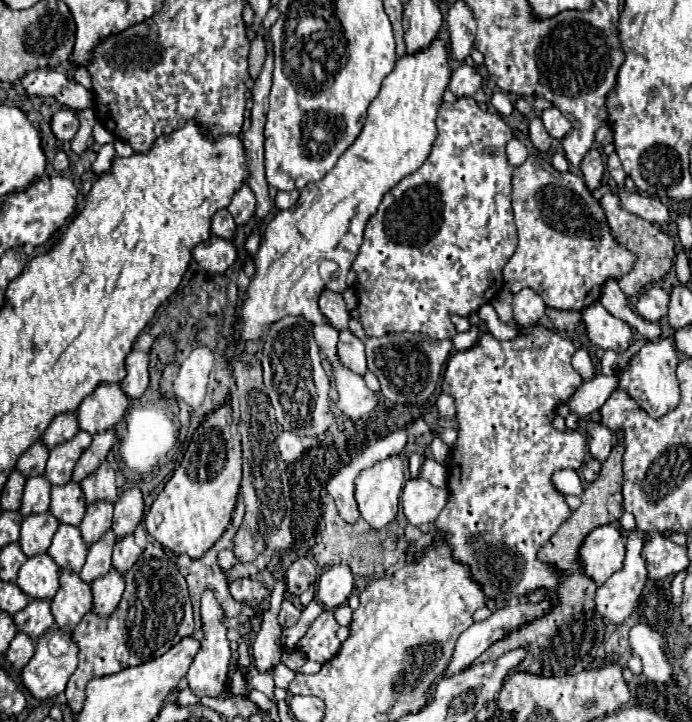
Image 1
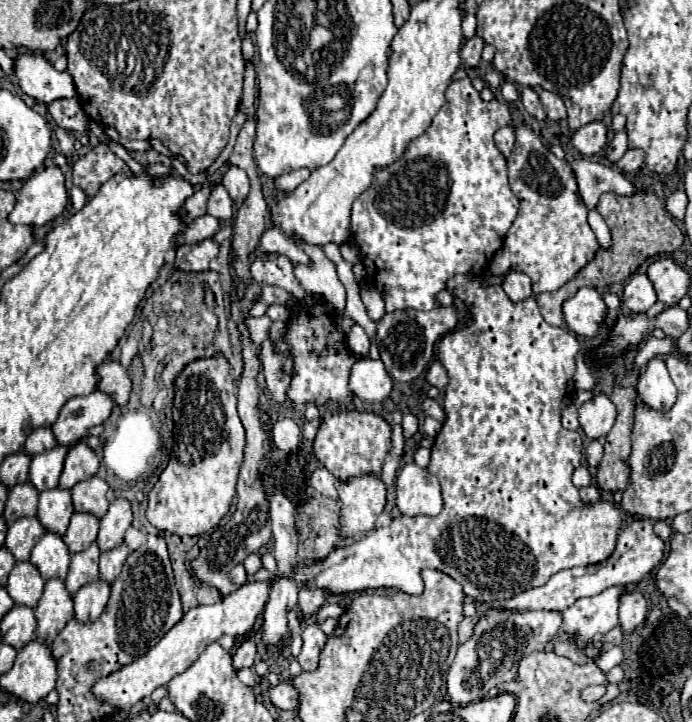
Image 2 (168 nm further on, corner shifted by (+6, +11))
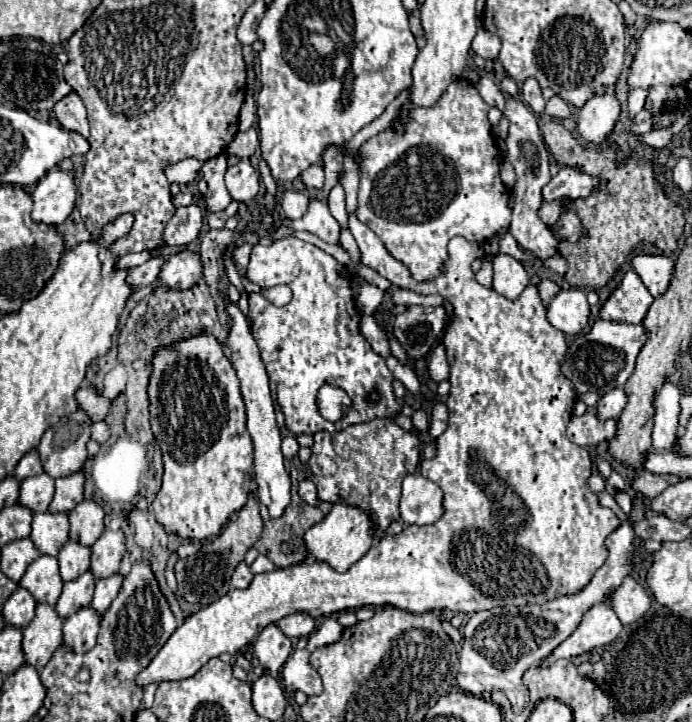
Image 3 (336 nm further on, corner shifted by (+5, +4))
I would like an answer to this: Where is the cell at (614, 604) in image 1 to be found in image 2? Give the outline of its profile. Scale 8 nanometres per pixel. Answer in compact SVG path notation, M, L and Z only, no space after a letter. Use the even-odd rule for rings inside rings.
M606 588L598 596L580 598L562 612L562 630L574 640L594 640L618 626L618 598L624 588Z

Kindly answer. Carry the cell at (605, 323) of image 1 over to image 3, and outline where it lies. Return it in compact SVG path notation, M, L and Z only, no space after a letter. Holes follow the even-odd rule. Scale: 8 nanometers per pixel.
M561 289L547 309L547 319L565 335L581 335L589 323L589 303L581 289Z

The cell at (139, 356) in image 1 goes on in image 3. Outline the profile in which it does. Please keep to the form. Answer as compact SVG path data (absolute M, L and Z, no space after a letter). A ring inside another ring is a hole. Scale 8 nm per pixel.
M83 385L83 387L77 391L75 397L77 397L77 401L79 401L79 407L81 407L83 411L87 411L93 421L103 421L103 419L111 413L113 403L111 403L109 399L105 399L95 387Z

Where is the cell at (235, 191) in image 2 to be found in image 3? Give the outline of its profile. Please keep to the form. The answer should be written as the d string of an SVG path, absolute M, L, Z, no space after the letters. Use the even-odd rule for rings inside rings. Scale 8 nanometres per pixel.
M241 159L239 163L227 167L225 185L237 203L247 203L259 191L259 173L251 167L247 159Z

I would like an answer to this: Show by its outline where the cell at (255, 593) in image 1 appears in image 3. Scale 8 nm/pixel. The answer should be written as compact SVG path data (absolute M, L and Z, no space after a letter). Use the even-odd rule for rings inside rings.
M239 563L235 573L233 573L233 577L231 577L231 587L233 589L245 589L245 587L249 587L251 581L253 581L251 569L245 563Z

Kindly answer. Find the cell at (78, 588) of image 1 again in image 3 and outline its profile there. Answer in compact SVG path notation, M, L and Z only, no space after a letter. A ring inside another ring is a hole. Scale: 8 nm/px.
M39 603L35 619L23 629L25 663L41 671L61 643L63 617L57 615L55 607L49 607L49 603Z

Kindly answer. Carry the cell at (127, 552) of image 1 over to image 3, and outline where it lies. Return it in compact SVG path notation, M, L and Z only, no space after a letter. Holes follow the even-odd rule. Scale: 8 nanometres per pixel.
M119 573L111 575L111 577L103 577L103 579L97 579L97 587L95 587L95 597L91 601L91 607L103 615L103 611L113 603L113 599L117 597L119 589L121 589L121 581L123 577Z

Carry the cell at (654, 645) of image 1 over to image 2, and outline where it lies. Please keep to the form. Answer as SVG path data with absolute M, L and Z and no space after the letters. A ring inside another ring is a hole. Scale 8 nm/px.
M624 592L620 596L620 626L626 632L636 632L646 618L646 610L648 602L640 592Z

